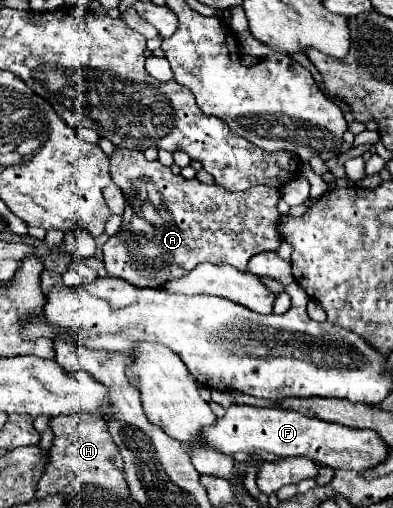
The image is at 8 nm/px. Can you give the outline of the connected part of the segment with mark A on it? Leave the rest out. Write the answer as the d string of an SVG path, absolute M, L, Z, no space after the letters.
M115 149L109 157L111 161L111 177L113 177L113 183L123 191L125 199L127 199L127 209L123 213L123 223L121 223L121 229L119 233L115 233L113 237L109 237L109 241L103 245L103 263L105 263L105 269L109 275L113 277L119 277L119 279L125 279L127 283L135 285L135 287L147 287L147 289L161 289L161 285L165 285L165 281L171 281L171 279L177 279L177 277L183 277L185 273L189 273L189 269L193 269L195 265L203 263L203 261L209 261L209 263L229 263L241 271L247 271L247 261L249 261L249 255L257 255L261 251L267 251L267 247L279 247L281 243L281 237L275 229L271 229L269 223L273 223L273 227L277 227L277 217L279 217L279 211L277 211L277 203L279 203L279 191L273 189L273 187L267 187L267 185L257 185L253 189L247 189L245 193L229 193L225 191L223 187L219 185L205 185L205 183L199 183L197 179L183 179L181 175L173 175L169 167L161 165L159 161L147 161L145 155L137 149Z

